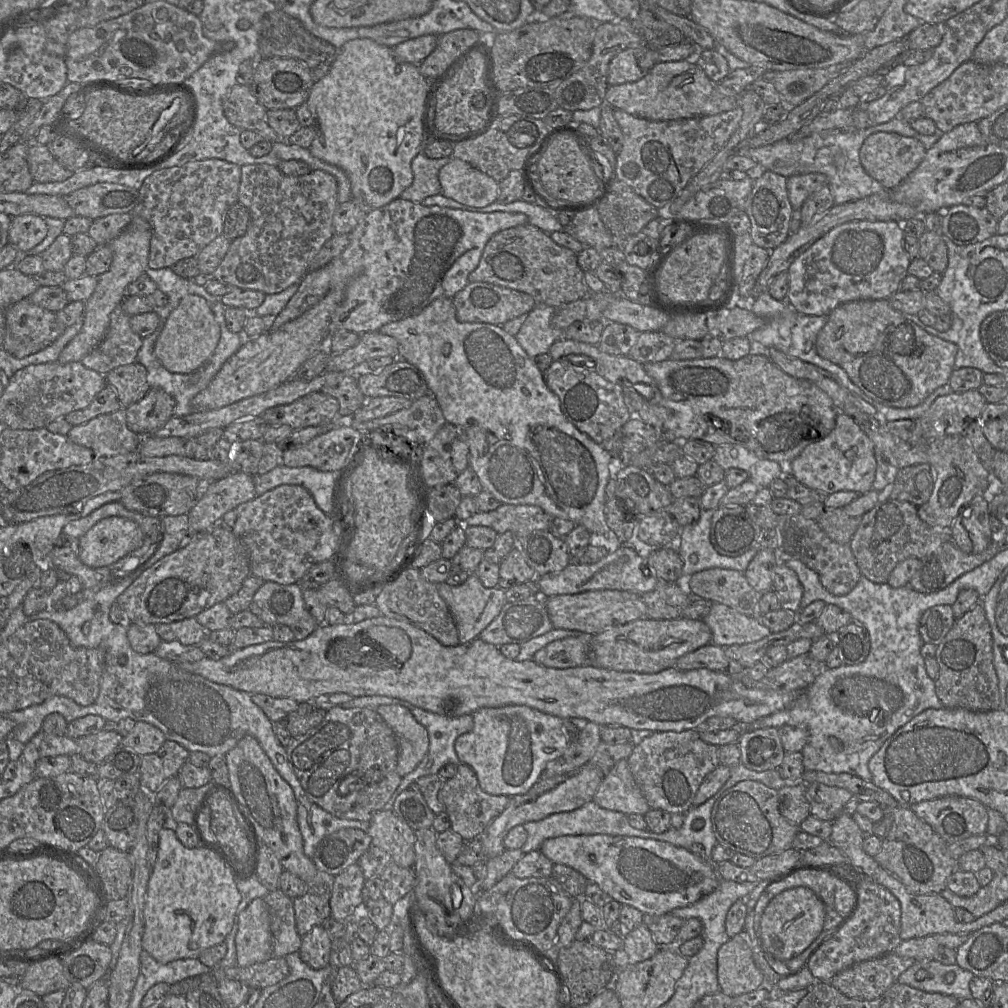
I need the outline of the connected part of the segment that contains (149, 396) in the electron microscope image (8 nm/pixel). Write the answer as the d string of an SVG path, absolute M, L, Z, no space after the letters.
M150 388L138 402L123 409L128 428L140 437L153 435L175 415L176 402L160 388Z

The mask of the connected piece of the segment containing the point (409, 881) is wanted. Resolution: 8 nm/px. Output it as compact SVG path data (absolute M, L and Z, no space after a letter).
M391 861L379 876L383 898L391 904L413 891L416 885L414 868L406 868Z

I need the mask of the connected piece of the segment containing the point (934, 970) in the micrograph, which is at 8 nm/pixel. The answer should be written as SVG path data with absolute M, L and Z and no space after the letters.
M934 959L916 961L898 978L898 982L916 989L952 995L959 1001L973 998L970 981L975 975L958 964L945 965Z

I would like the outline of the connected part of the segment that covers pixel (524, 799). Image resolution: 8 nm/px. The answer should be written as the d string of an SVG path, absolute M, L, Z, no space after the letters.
M591 762L564 775L544 777L543 773L541 779L528 792L510 797L504 811L481 833L478 839L483 845L486 857L496 857L504 852L504 838L513 827L538 821L555 813L572 811L591 802L603 777L601 769Z

